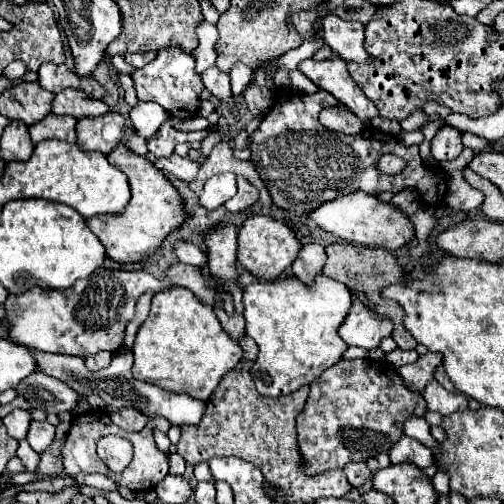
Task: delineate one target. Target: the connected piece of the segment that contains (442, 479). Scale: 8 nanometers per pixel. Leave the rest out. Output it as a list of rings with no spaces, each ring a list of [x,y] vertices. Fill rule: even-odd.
[[[438,470],[433,477],[433,486],[439,496],[449,493],[449,476],[444,470]]]

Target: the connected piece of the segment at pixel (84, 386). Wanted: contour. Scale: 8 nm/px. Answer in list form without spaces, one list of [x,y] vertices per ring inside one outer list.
[[[29,349],[35,363],[37,363],[37,369],[51,375],[51,377],[57,377],[59,381],[67,383],[79,397],[87,397],[87,395],[99,395],[107,407],[113,407],[113,409],[121,409],[121,407],[133,407],[137,411],[141,411],[145,417],[149,419],[155,419],[155,417],[165,417],[171,425],[183,425],[183,423],[189,423],[189,425],[195,425],[199,423],[199,419],[203,417],[205,413],[205,401],[199,401],[191,395],[177,395],[177,393],[167,393],[163,389],[159,389],[157,385],[151,385],[151,383],[143,383],[143,381],[137,381],[133,375],[131,375],[131,361],[133,361],[133,353],[129,349],[123,349],[119,353],[113,355],[111,359],[111,365],[107,369],[101,369],[101,371],[89,371],[83,363],[81,357],[71,357],[71,355],[55,355],[55,353],[45,353],[45,351],[35,351],[35,349]]]

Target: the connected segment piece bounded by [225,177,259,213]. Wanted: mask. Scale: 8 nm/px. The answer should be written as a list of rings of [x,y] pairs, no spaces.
[[[237,177],[237,187],[239,187],[237,195],[225,203],[227,211],[231,211],[231,213],[237,213],[237,211],[245,209],[245,207],[253,205],[259,199],[259,191],[247,179]]]

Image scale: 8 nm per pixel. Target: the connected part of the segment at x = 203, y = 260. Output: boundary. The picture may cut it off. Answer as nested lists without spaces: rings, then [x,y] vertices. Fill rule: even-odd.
[[[177,241],[173,245],[173,253],[183,263],[189,263],[189,265],[195,265],[195,267],[205,267],[207,265],[207,255],[201,249],[197,249],[193,243]]]

